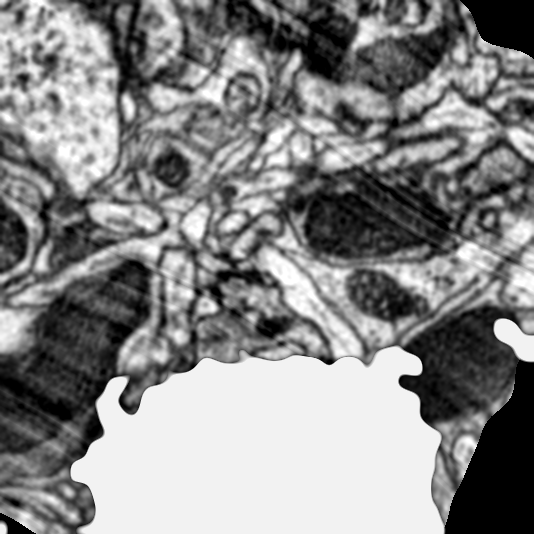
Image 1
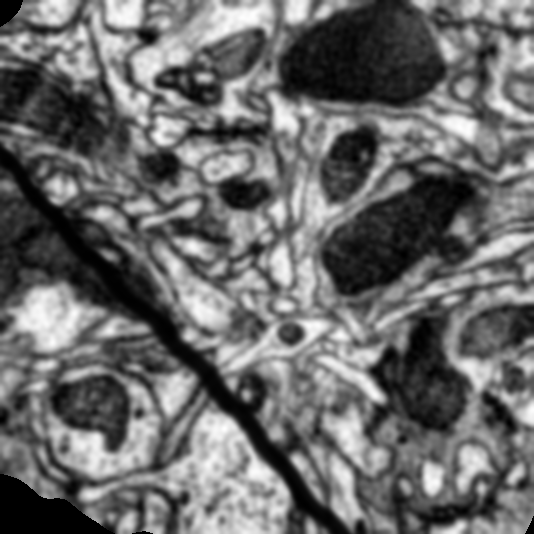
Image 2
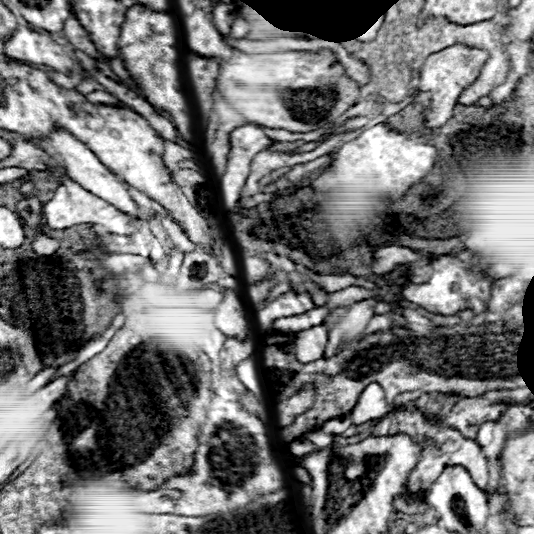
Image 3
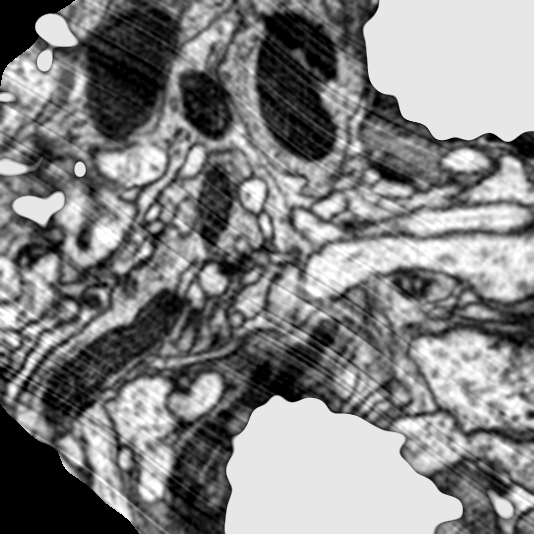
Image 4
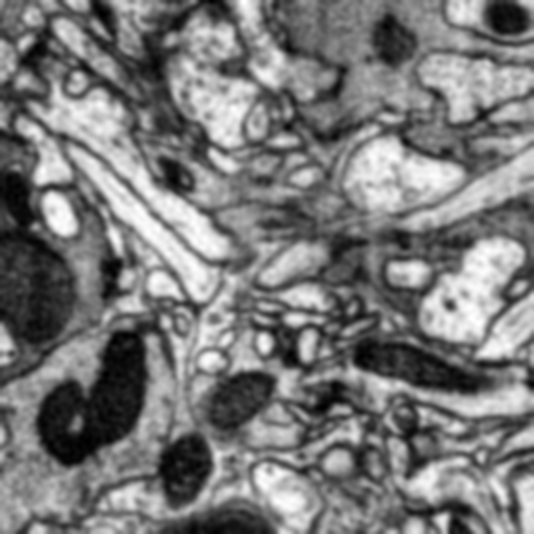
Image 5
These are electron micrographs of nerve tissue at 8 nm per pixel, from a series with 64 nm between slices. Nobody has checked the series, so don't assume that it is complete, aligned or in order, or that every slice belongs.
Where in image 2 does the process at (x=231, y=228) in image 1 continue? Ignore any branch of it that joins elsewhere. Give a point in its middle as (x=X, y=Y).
(x=285, y=305)

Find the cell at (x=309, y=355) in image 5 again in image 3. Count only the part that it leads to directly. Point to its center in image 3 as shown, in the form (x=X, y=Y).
(x=311, y=344)

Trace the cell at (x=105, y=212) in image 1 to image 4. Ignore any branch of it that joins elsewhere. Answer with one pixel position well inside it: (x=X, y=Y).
(x=399, y=396)

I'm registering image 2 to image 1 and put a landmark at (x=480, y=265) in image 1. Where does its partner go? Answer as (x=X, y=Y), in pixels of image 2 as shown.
(x=448, y=137)

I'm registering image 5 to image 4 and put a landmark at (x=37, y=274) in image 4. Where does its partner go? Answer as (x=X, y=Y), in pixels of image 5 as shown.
(x=423, y=481)

